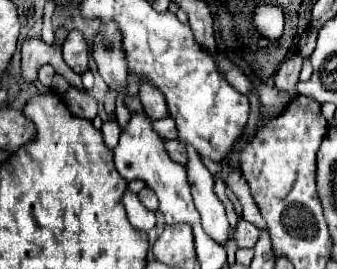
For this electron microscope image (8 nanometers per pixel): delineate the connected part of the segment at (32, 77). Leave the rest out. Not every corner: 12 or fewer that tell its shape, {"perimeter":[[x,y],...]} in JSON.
{"perimeter":[[39,36],[21,46],[21,70],[27,82],[51,64],[71,86],[83,88],[81,78],[65,64],[61,52]]}

